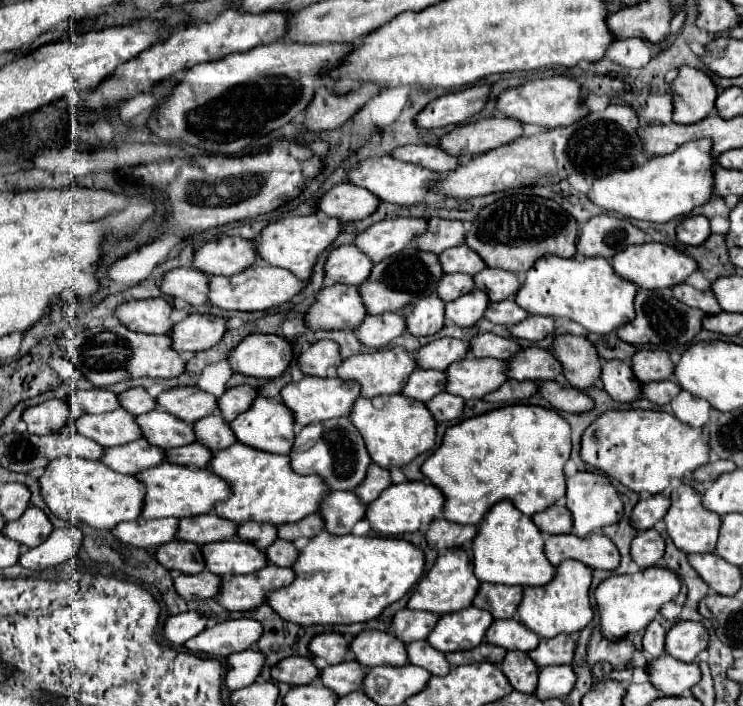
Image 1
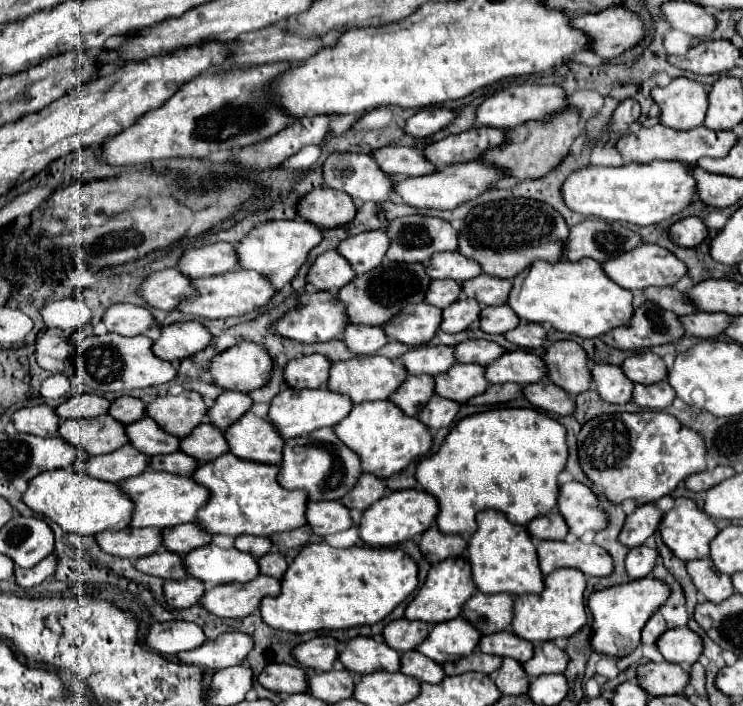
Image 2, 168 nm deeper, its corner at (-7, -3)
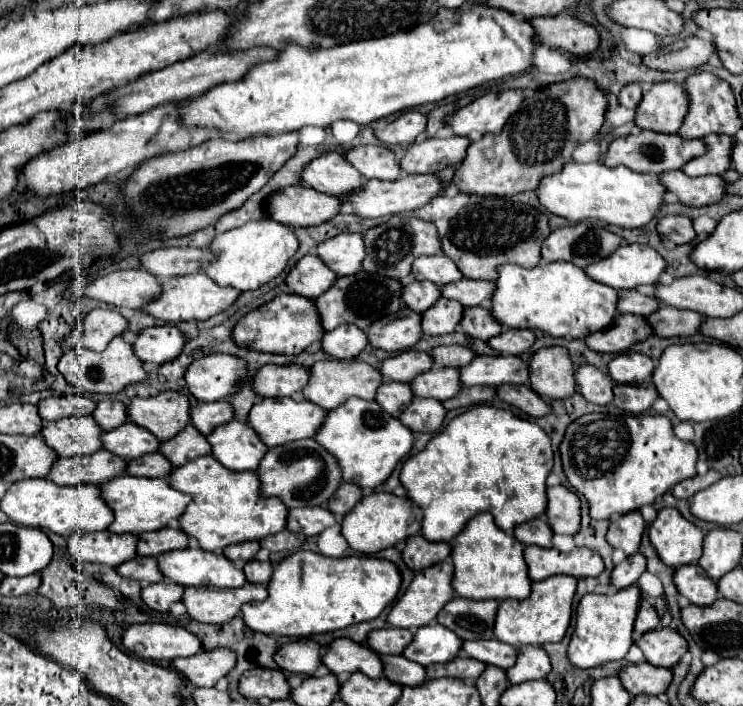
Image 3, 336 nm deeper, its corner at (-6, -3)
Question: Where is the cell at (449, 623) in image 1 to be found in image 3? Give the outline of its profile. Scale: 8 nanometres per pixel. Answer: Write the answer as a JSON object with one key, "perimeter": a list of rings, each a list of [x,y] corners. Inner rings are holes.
{"perimeter":[[[439,623],[421,627],[409,647],[405,647],[403,657],[427,667],[433,663],[449,663],[453,661],[461,651],[463,641],[449,631],[447,627],[441,627]]]}

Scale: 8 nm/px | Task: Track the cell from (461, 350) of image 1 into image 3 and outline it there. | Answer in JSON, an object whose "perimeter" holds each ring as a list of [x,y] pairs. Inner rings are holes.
{"perimeter":[[[403,351],[395,357],[385,359],[379,369],[383,371],[383,377],[387,381],[399,381],[399,383],[409,383],[417,375],[429,371],[435,365],[433,357],[425,351]]]}

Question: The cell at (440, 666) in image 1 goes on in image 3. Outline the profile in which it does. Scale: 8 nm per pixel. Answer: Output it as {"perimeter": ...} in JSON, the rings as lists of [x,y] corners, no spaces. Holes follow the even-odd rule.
{"perimeter":[[[385,655],[381,657],[383,661],[383,675],[399,685],[421,685],[427,679],[425,667],[419,663],[413,663],[409,659],[403,659],[403,655]]]}

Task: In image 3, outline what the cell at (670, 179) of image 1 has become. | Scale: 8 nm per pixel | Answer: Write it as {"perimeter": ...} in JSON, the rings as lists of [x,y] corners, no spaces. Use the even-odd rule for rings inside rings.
{"perimeter":[[[569,161],[559,175],[545,177],[541,181],[541,187],[537,189],[543,207],[547,207],[547,211],[559,217],[565,217],[575,223],[583,219],[597,219],[627,229],[647,225],[665,203],[665,193],[665,185],[657,175],[635,173],[623,165],[607,167],[599,163],[577,161]]]}

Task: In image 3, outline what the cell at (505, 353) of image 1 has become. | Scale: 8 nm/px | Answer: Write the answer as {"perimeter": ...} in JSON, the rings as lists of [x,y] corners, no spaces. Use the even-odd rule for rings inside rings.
{"perimeter":[[[447,345],[447,347],[437,347],[431,351],[433,359],[437,359],[437,365],[441,367],[465,367],[469,365],[477,353],[469,347],[463,347],[463,345]]]}

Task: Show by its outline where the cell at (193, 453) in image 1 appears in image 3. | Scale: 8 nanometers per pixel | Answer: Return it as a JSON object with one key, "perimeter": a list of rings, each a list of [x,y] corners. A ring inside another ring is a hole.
{"perimeter":[[[153,453],[153,455],[143,455],[141,459],[133,459],[127,465],[129,475],[145,475],[145,477],[169,477],[173,471],[173,465],[165,455]]]}

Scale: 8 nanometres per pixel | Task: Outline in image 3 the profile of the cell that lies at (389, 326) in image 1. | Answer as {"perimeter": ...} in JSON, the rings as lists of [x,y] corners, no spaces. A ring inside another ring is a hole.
{"perimeter":[[[345,323],[333,331],[327,331],[321,341],[323,351],[337,359],[355,359],[367,345],[367,333],[353,323]]]}

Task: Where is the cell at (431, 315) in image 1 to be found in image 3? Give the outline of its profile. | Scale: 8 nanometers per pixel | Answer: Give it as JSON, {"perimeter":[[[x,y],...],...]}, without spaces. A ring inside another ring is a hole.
{"perimeter":[[[405,307],[405,311],[399,311],[397,315],[381,317],[367,329],[369,343],[389,353],[411,349],[421,339],[421,335],[421,315],[411,311],[409,307]]]}

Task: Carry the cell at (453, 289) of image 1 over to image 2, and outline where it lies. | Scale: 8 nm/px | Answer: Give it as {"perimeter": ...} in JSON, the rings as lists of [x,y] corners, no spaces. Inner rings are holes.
{"perimeter":[[[452,279],[432,281],[428,291],[426,291],[426,303],[444,309],[450,303],[454,303],[460,295],[462,295],[462,289],[460,289],[458,281],[452,281]]]}

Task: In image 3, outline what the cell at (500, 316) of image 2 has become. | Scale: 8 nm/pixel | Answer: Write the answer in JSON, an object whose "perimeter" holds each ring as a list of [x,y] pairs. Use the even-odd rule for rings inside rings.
{"perimeter":[[[469,307],[463,313],[461,319],[463,331],[471,337],[479,337],[479,339],[491,339],[495,335],[501,333],[501,323],[497,323],[497,319],[493,319],[493,313],[485,307]]]}

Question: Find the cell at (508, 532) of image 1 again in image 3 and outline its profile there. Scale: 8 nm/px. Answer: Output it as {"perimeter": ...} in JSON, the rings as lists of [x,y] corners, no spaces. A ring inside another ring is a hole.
{"perimeter":[[[479,513],[469,521],[469,527],[457,535],[457,545],[451,551],[455,565],[453,589],[467,599],[527,599],[531,595],[531,579],[523,557],[523,543],[513,535],[495,527],[489,513]]]}

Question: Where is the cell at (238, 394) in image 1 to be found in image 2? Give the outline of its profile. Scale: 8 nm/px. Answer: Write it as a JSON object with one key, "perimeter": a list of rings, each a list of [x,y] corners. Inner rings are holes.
{"perimeter":[[[224,391],[216,399],[216,403],[208,409],[208,421],[224,431],[230,427],[234,421],[238,421],[246,411],[250,411],[252,399],[246,393],[236,393],[236,391]]]}

